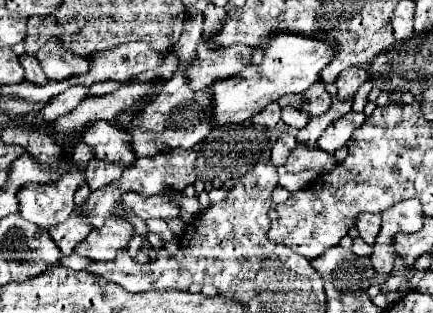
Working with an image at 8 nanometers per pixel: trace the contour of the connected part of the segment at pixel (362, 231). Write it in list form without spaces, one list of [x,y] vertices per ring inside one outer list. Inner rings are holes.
[[[361,212],[355,220],[355,226],[359,230],[359,236],[367,242],[367,244],[373,244],[375,242],[375,236],[381,228],[381,214],[371,214],[371,212]]]

